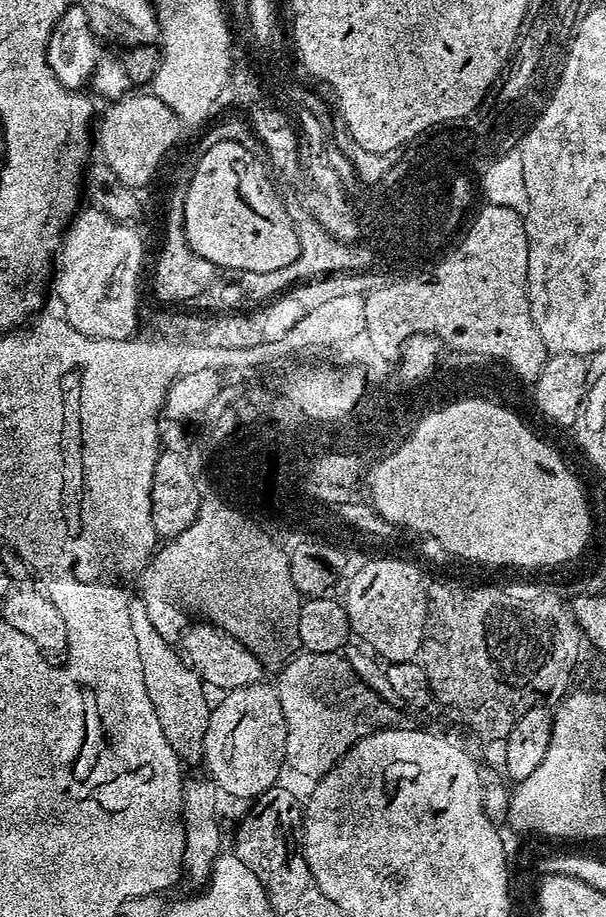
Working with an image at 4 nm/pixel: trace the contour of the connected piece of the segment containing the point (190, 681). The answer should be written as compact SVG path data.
M143 602L130 603L130 626L138 646L138 659L142 661L142 682L146 682L146 694L150 694L154 714L158 714L158 723L162 726L162 734L166 736L166 742L177 759L185 765L199 765L204 759L206 726L212 713L210 700L208 704L207 694L209 695L209 693L206 691L206 685L200 679L199 674L186 663L183 655L179 651L174 652L168 645L170 642L165 633L154 630L154 622L150 620L150 614L146 612L146 606Z

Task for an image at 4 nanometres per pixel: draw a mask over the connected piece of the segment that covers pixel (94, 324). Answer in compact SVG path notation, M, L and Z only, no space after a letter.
M99 206L91 207L85 212L83 209L78 218L71 221L70 231L63 239L62 249L58 254L60 277L58 272L54 280L56 296L64 303L62 315L70 326L74 326L74 330L90 338L130 340L137 335L136 327L140 324L139 284L140 271L144 268L144 240L140 237L139 230L134 228L136 226L113 220Z

